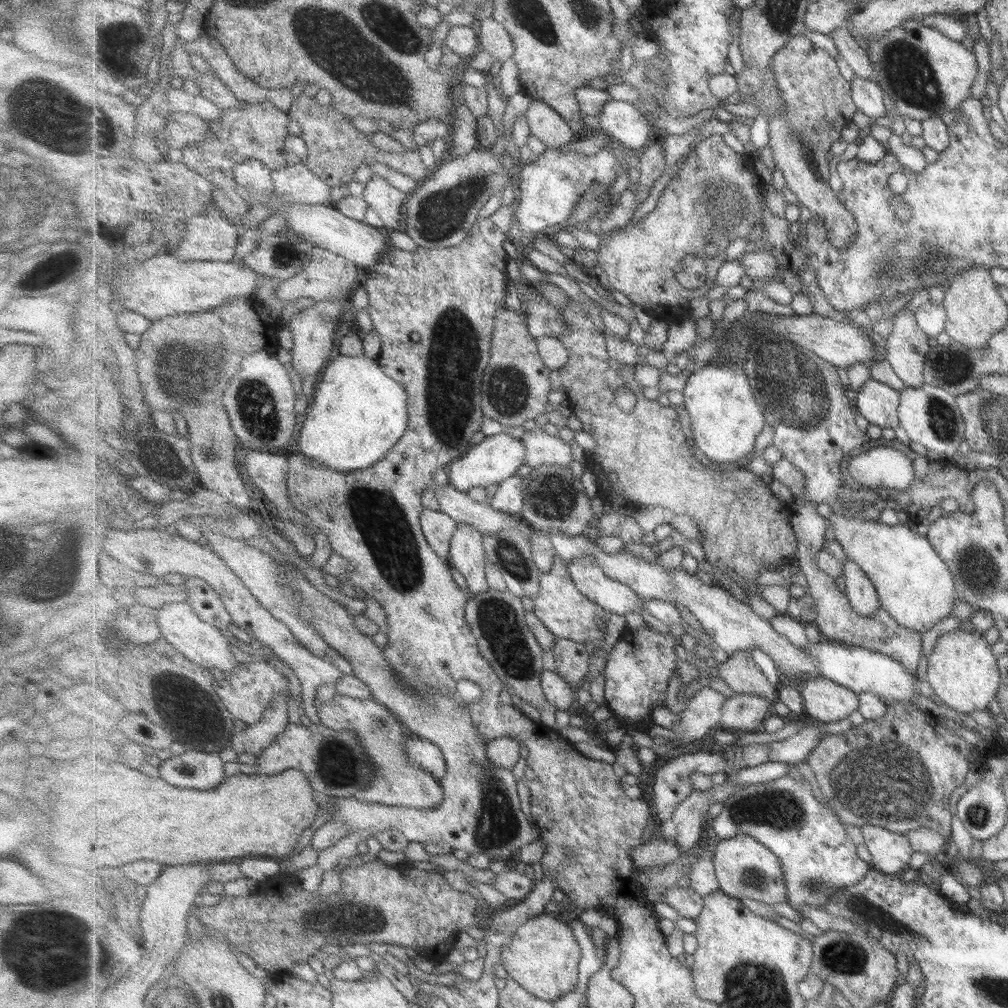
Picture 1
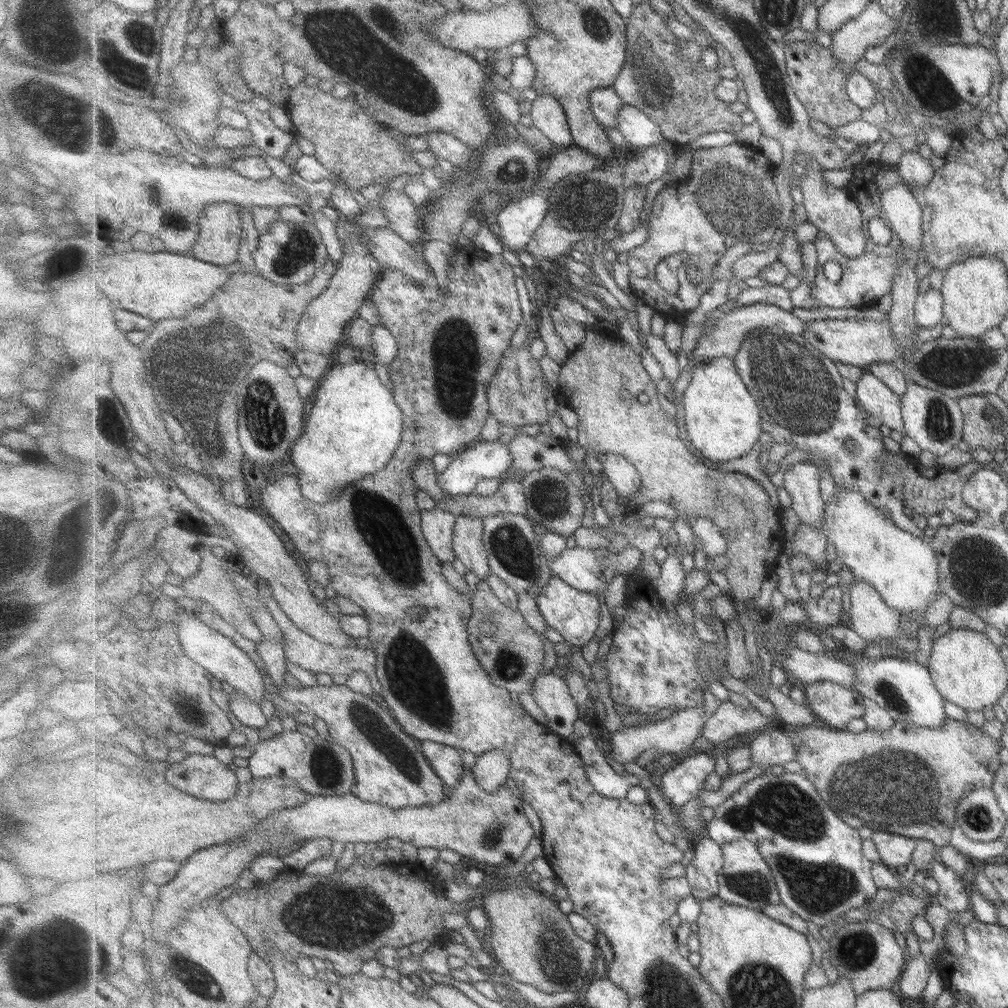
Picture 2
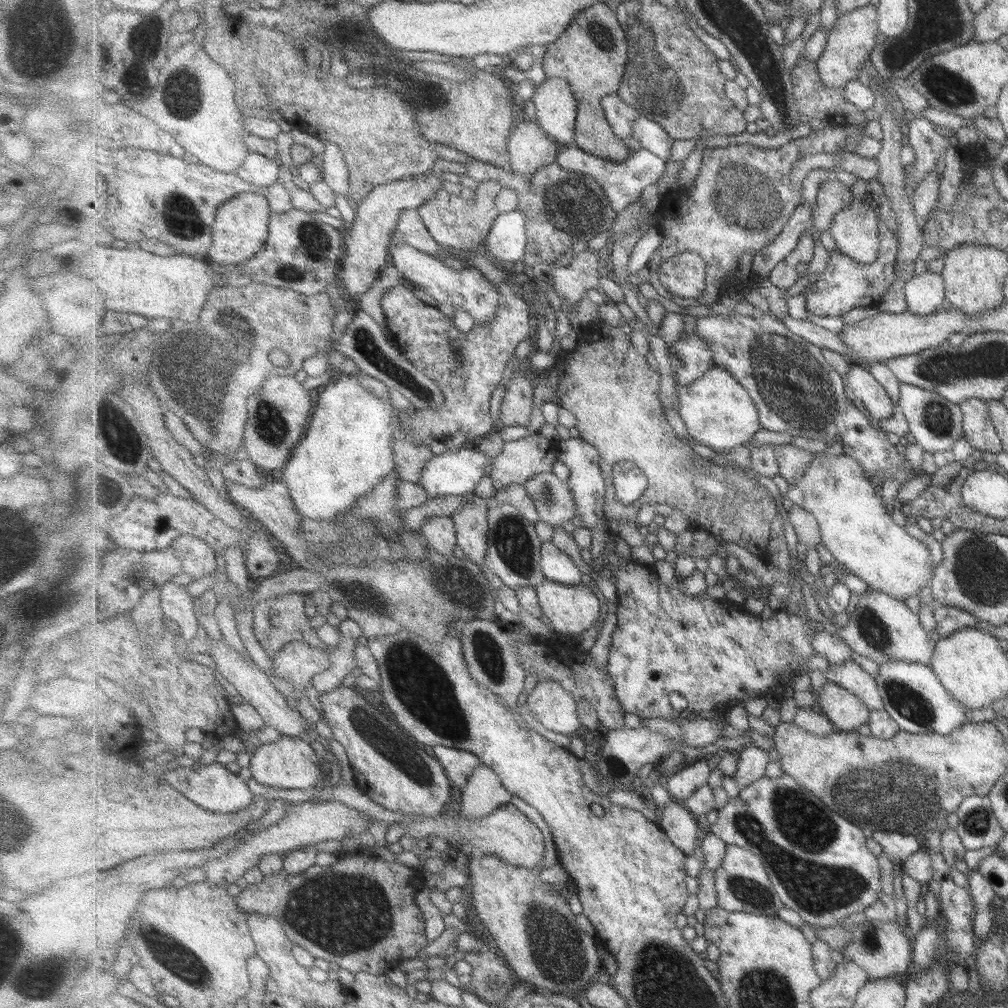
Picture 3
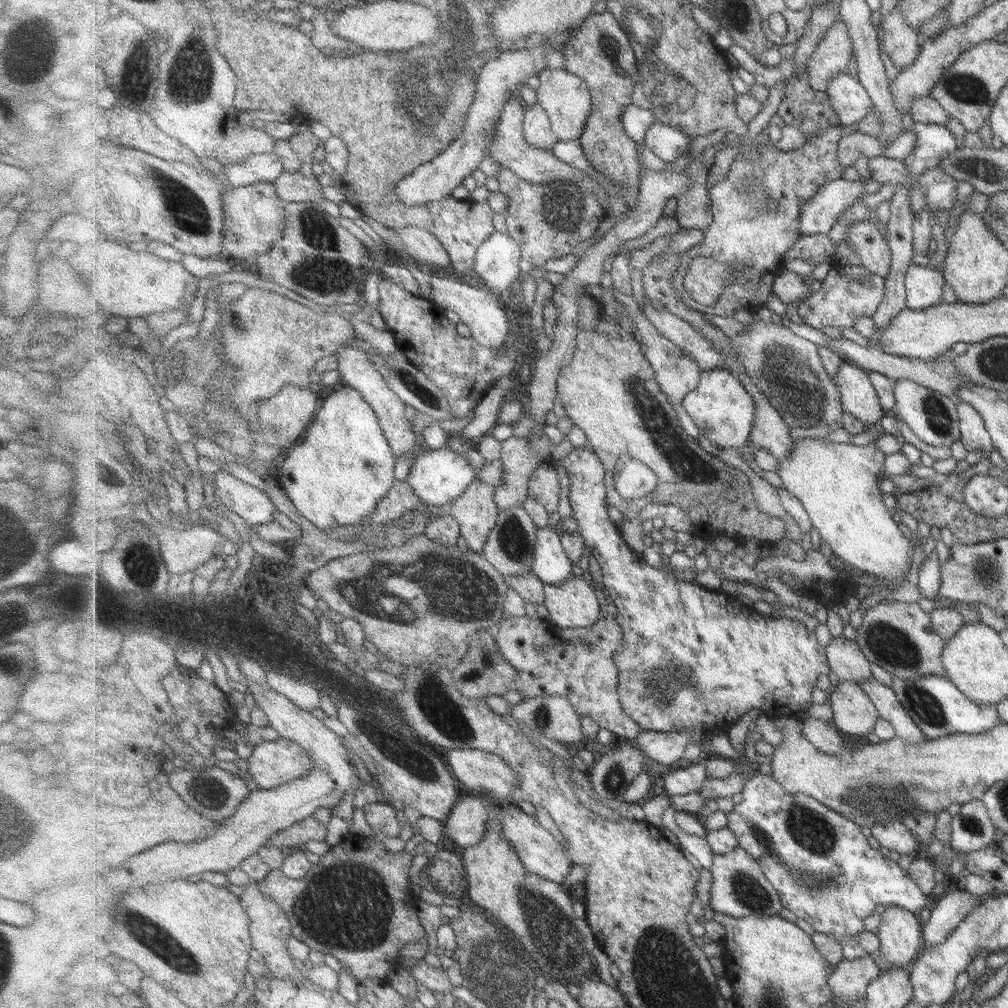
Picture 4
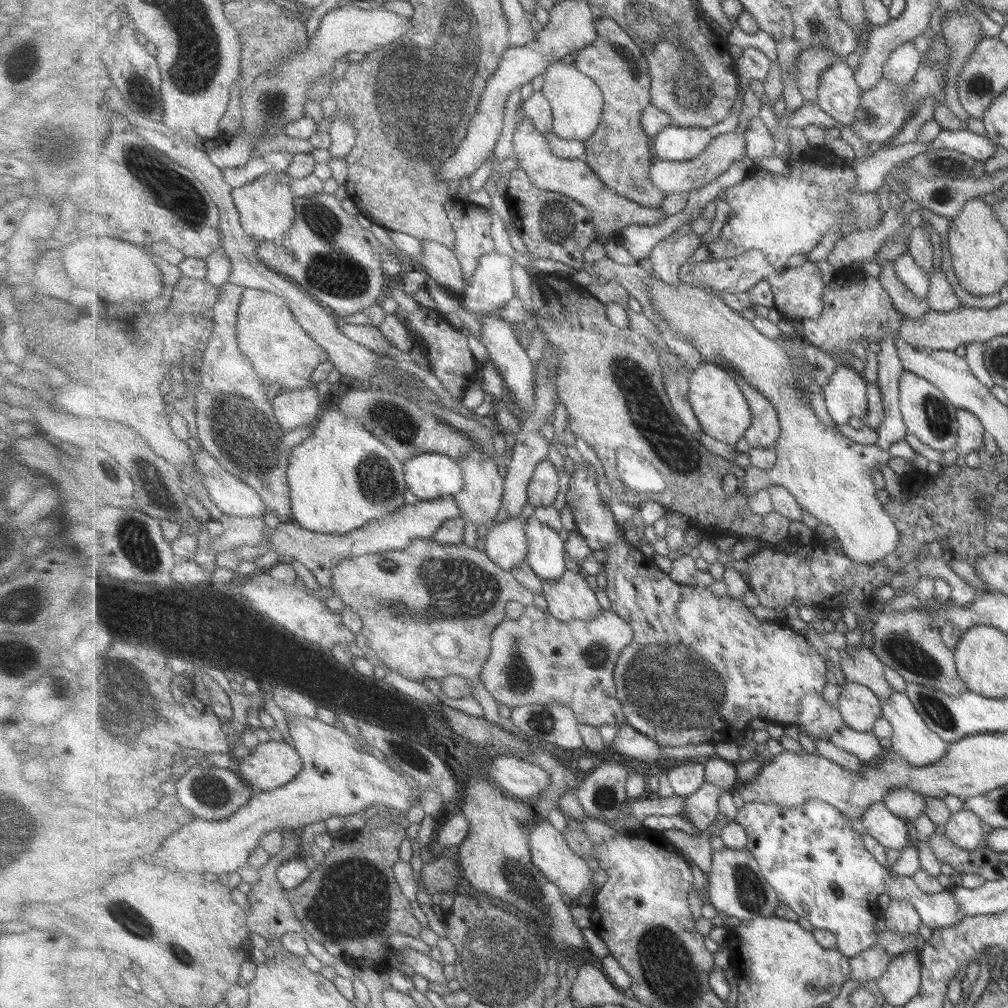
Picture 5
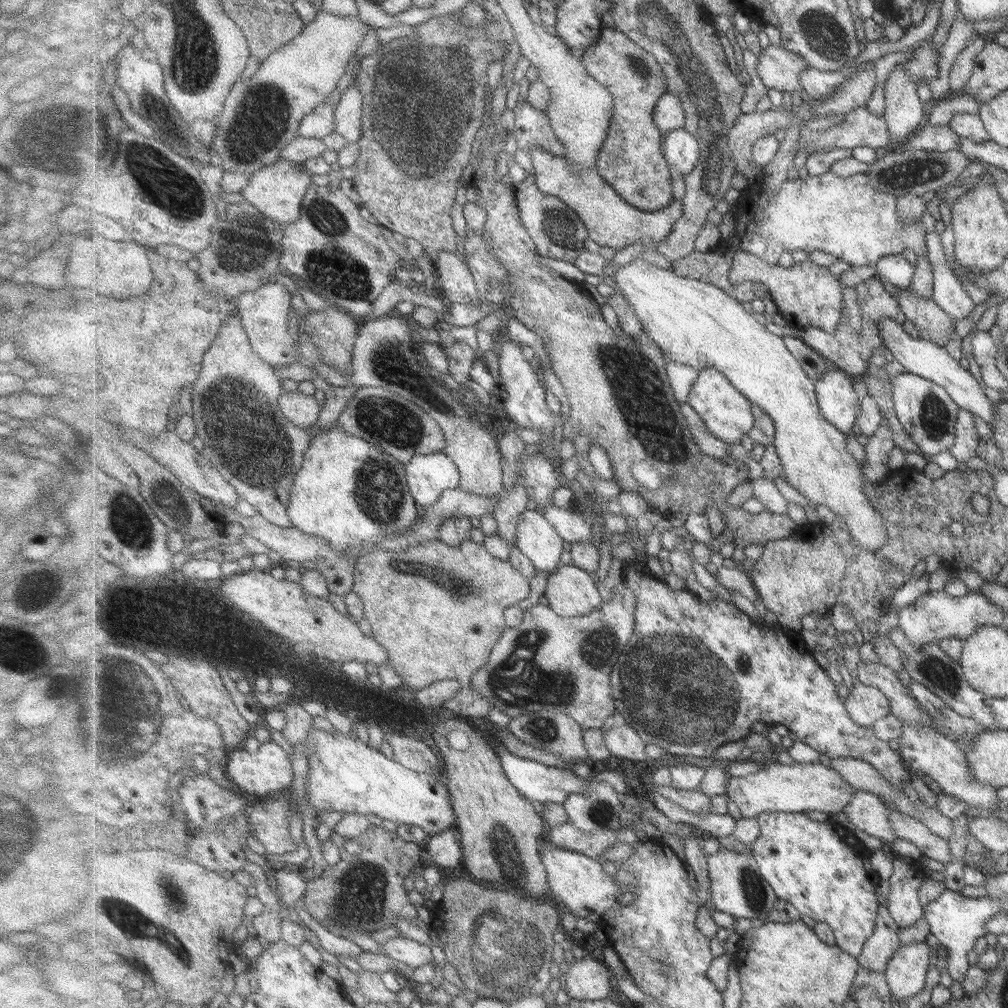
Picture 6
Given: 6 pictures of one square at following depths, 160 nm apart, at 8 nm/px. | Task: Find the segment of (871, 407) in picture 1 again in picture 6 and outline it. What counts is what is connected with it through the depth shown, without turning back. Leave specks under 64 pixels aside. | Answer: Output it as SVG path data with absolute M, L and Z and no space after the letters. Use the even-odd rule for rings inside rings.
M835 367L829 368L821 380L815 381L815 394L823 417L843 434L852 434L859 417L860 398L849 374Z

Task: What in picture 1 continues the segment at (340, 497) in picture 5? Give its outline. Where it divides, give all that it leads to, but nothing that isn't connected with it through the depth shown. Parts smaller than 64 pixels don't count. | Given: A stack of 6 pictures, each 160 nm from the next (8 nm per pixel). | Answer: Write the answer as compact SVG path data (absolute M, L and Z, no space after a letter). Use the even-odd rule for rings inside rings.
M337 355L320 374L316 392L309 403L310 411L298 437L299 451L312 464L331 470L350 473L370 468L382 461L406 434L410 422L406 390L398 379L391 378L378 359L361 356Z

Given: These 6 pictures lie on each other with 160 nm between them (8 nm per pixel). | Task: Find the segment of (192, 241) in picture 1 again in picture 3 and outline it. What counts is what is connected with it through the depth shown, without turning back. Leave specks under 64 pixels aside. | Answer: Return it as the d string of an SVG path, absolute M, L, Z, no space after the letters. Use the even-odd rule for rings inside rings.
M241 193L230 201L224 202L216 212L216 220L212 226L213 244L204 259L215 267L239 265L250 261L266 248L266 242L270 238L271 216L268 198L261 193Z

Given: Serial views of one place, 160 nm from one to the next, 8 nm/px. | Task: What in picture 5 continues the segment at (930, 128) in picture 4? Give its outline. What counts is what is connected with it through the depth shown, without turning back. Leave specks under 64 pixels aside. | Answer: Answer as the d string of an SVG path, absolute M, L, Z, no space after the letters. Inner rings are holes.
M943 129L935 141L927 144L927 152L933 150L956 151L984 163L995 154L995 145L989 138L979 136L969 129Z

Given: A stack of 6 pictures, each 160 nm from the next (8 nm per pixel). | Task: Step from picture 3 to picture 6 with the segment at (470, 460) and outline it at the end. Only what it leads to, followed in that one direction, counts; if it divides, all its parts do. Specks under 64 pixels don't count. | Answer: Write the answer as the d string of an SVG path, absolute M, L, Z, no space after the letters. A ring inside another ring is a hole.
M444 452L416 454L405 467L410 493L425 509L433 506L446 490L460 488L458 466Z

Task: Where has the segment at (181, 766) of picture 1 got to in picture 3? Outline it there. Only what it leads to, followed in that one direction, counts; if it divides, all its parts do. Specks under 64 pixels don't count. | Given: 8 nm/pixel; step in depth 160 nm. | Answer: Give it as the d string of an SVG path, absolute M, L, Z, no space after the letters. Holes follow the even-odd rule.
M197 763L192 767L177 767L175 770L164 771L162 775L167 783L182 791L187 798L191 799L191 802L211 812L220 814L239 812L247 808L255 797L253 792L249 790L247 781L240 778L238 774L229 772L221 764L205 765Z

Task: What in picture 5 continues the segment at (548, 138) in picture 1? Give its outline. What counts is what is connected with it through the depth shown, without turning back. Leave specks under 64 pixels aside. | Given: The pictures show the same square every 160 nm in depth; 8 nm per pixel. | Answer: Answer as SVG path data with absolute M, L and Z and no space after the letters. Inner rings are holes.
M557 61L549 65L538 86L552 104L554 114L552 130L559 138L581 140L585 144L598 132L606 100L594 78L583 74L574 64Z

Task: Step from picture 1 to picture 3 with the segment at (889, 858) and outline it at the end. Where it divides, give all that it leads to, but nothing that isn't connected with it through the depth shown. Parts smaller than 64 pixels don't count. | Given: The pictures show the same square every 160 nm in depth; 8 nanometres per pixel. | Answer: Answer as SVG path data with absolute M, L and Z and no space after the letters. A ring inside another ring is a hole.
M879 830L873 834L873 838L880 844L882 850L897 863L902 863L912 854L924 848L920 836L909 833Z

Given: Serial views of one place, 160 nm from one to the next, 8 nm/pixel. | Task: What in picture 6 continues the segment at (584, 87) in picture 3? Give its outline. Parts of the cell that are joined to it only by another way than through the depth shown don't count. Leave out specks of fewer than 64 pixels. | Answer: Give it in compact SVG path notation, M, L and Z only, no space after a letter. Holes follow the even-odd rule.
M604 26L596 44L584 50L582 61L593 77L606 86L614 96L614 118L610 124L610 132L603 143L603 149L597 159L596 170L627 200L632 206L643 211L661 211L667 209L674 200L674 180L663 150L665 133L658 127L654 119L654 112L659 99L668 92L666 74L659 61L648 49L639 46L623 31Z

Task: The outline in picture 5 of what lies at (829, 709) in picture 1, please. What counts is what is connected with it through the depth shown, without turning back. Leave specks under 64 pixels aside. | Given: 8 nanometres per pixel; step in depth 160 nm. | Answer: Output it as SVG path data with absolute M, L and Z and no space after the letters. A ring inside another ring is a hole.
M846 681L842 685L841 699L837 706L853 730L871 732L875 723L884 717L879 696L857 682Z

